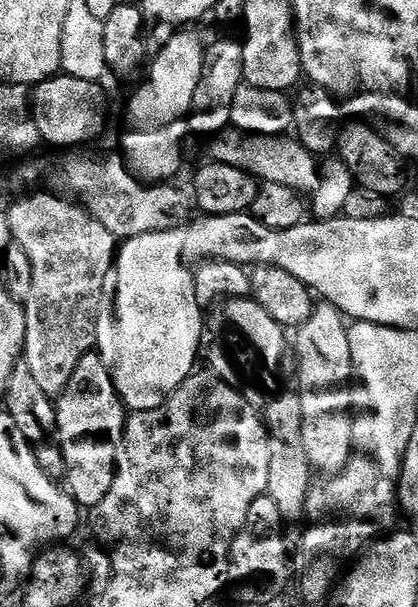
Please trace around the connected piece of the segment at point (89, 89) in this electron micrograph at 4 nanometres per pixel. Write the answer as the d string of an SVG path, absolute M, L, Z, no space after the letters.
M62 73L35 86L31 92L34 122L45 144L74 149L96 138L104 127L104 91L99 82Z

